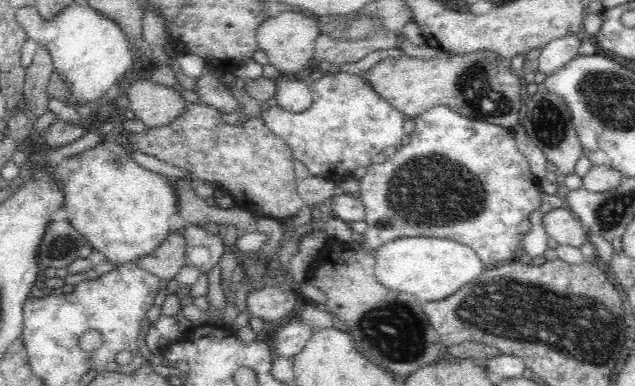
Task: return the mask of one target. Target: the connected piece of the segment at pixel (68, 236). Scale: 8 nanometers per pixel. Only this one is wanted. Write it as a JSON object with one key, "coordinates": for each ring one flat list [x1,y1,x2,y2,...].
{"coordinates":[[66,220,49,222,35,247,35,260,42,268,63,268,77,258,81,246,87,245]]}

